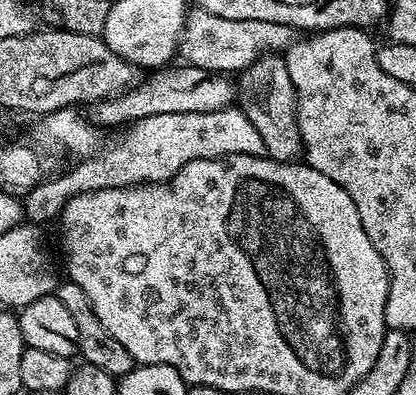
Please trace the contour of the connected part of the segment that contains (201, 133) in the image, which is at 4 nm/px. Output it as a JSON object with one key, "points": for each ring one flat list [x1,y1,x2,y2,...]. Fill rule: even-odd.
{"points":[[236,106,209,113,159,113,159,117,143,117,137,123,130,123,122,131,125,132,110,147,102,146,96,153,82,158,78,162,81,164,71,168,66,175,46,178,24,196,23,211,28,222,44,225,48,219,56,220,67,201,84,191,134,187,140,183,168,183,183,165,196,159,214,159,220,155,265,155,259,129,255,129]]}

